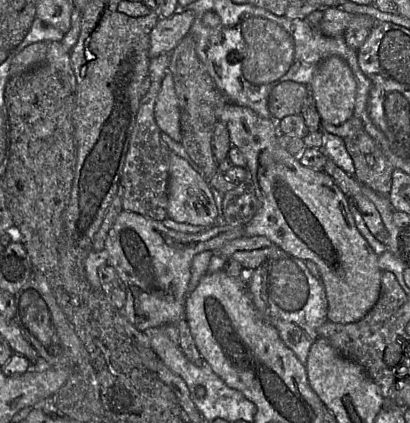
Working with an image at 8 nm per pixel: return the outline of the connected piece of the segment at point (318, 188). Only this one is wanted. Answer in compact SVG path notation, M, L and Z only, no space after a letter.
M228 103L219 113L219 121L227 127L232 145L243 153L248 176L260 203L254 218L244 227L244 236L264 236L286 253L303 261L314 262L325 288L328 320L340 324L361 321L378 301L382 270L378 265L379 255L356 227L347 196L325 171L303 166L298 157L280 146L274 118L262 118L250 108Z

